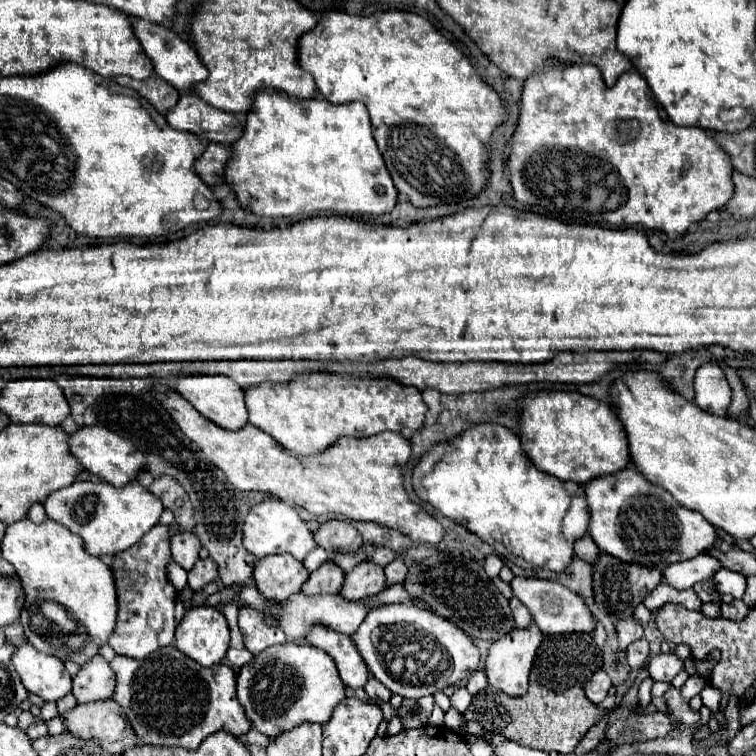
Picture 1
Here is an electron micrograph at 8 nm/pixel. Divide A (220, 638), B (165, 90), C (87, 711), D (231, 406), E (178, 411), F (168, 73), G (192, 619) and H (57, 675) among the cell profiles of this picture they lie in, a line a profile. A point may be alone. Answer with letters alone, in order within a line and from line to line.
A G
B
C
D
E
F
H

